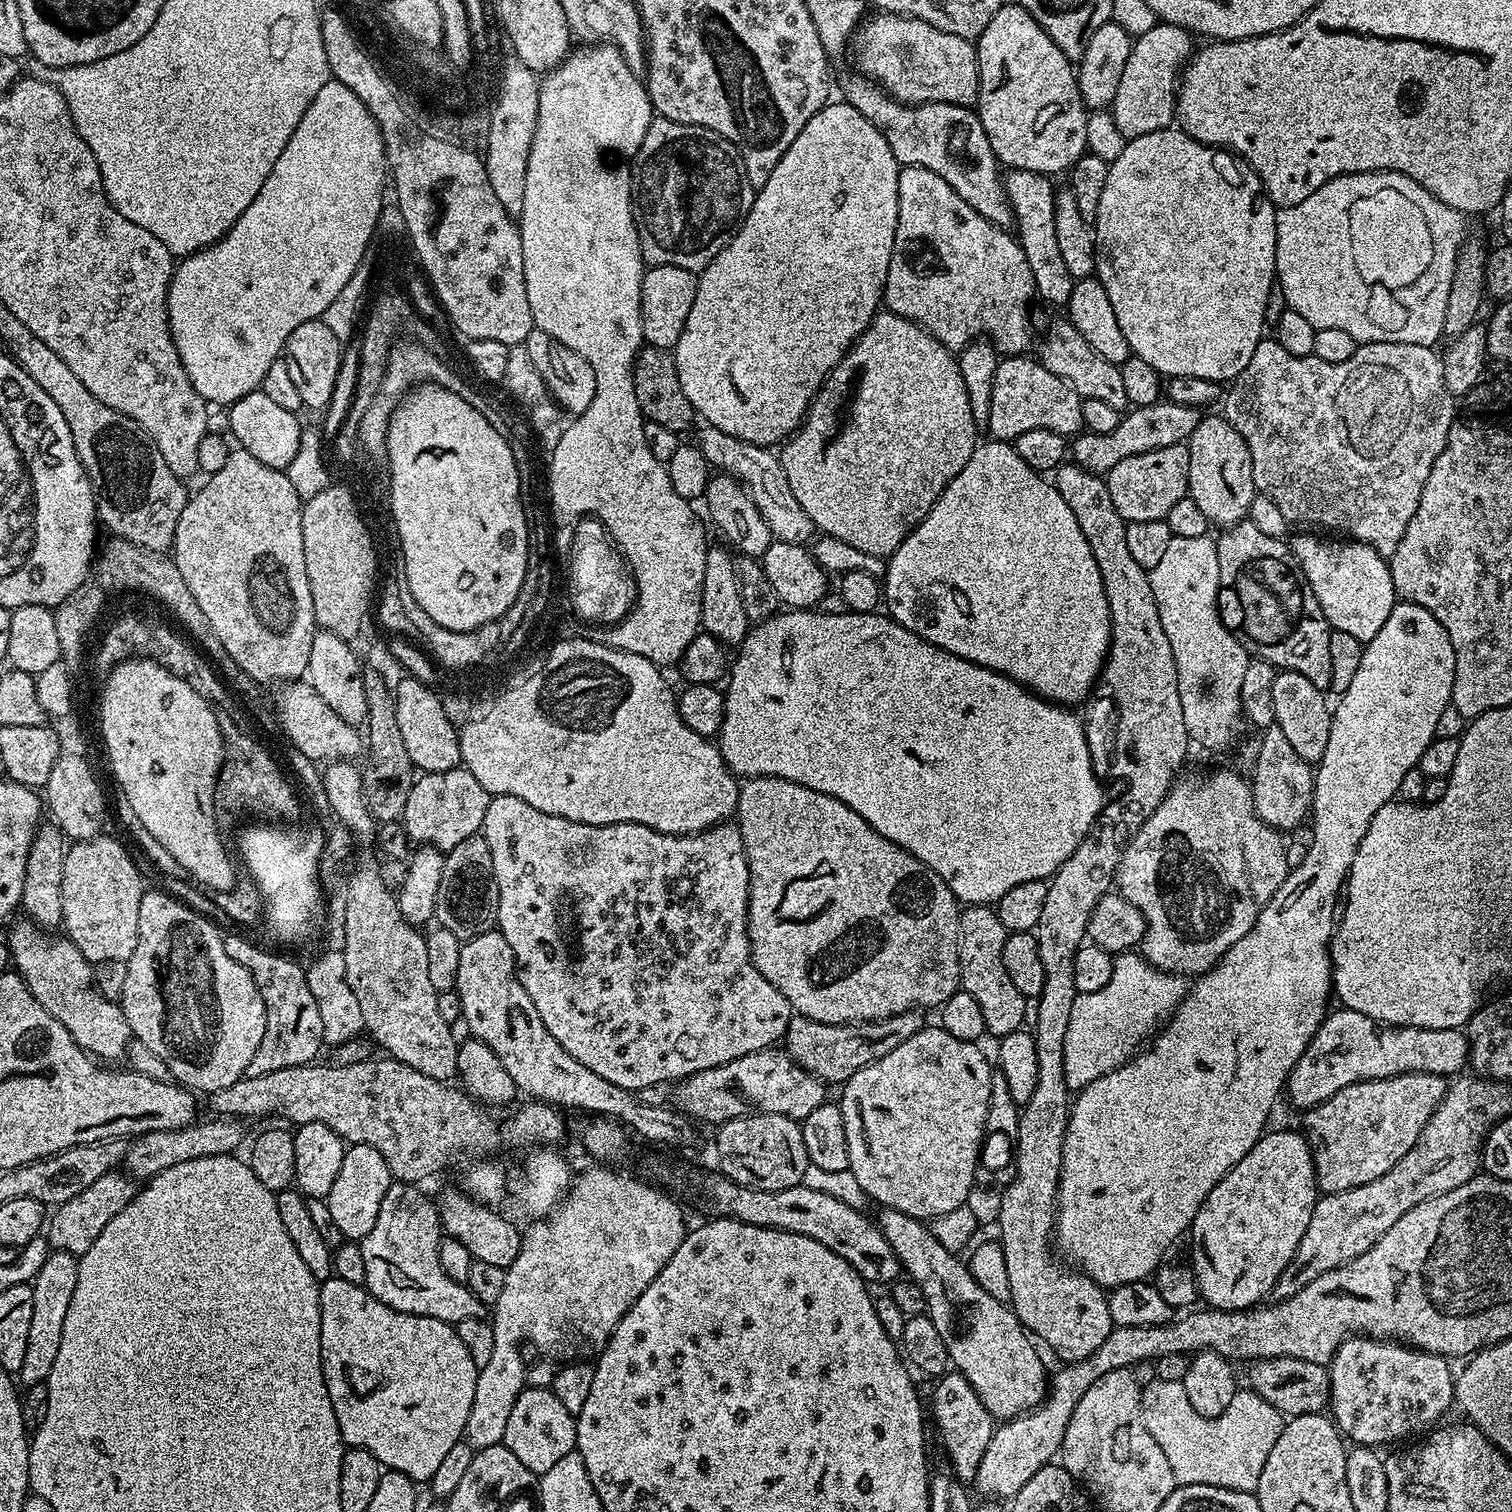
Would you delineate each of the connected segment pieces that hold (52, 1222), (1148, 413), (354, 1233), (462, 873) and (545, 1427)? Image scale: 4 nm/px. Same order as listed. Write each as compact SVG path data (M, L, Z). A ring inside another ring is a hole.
M113 1170L98 1178L98 1182L86 1186L82 1194L74 1194L70 1202L59 1205L46 1224L46 1239L49 1245L61 1252L70 1252L77 1258L84 1256L86 1250L94 1246L94 1238L98 1238L98 1234L106 1230L106 1222L110 1222L114 1214L121 1212L135 1198L138 1188L131 1183L135 1184L123 1171Z
M1167 402L1133 407L1127 414L1121 415L1118 426L1112 432L1098 434L1085 431L1077 435L1071 441L1070 456L1074 463L1086 470L1107 474L1114 466L1118 466L1118 462L1122 462L1122 458L1134 458L1134 454L1146 454L1166 446L1185 443L1194 426L1198 426L1201 415L1201 409Z
M354 1144L345 1147L342 1167L338 1169L338 1178L334 1178L334 1187L330 1189L330 1194L326 1198L330 1206L330 1215L345 1241L362 1241L366 1238L366 1234L370 1234L370 1230L374 1230L382 1198L386 1198L386 1190L393 1182L386 1159L374 1150L374 1146Z
M483 834L470 838L462 838L458 846L444 853L442 866L442 882L438 882L438 902L436 903L435 923L441 928L450 930L460 941L478 938L478 934L486 934L497 927L498 918L498 882L494 878L494 858L490 854L490 846Z
M525 1387L514 1402L514 1410L510 1410L510 1418L506 1418L506 1434L502 1442L526 1470L543 1474L566 1458L566 1454L576 1451L576 1418L562 1406L562 1402L558 1402L551 1388Z

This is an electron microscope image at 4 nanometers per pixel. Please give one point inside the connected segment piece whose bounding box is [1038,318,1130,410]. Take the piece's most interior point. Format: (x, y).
(1064, 352)

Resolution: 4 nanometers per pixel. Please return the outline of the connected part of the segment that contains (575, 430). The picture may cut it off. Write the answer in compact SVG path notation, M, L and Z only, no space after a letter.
M592 42L587 46L578 48L569 51L564 62L540 80L536 133L530 150L530 162L526 170L526 194L522 202L522 214L518 217L518 227L522 238L522 262L524 263L524 277L526 278L526 298L530 298L532 323L538 330L550 334L550 338L558 338L558 342L562 342L562 346L570 346L570 350L574 350L574 354L582 354L582 358L586 358L586 362L590 362L590 370L594 370L594 386L596 387L596 393L590 406L586 406L586 410L573 419L576 421L565 432L561 431L557 435L556 444L550 449L552 461L546 464L546 489L547 495L550 497L551 507L555 511L557 508L560 512L569 512L572 518L595 517L604 525L636 582L636 601L631 612L619 623L597 627L591 633L590 638L594 642L605 644L614 650L642 654L642 658L646 658L658 666L665 666L664 664L676 666L684 657L684 651L690 646L690 642L694 642L696 633L701 631L702 578L706 575L706 554L710 547L710 541L708 541L707 534L704 533L705 521L697 516L691 503L682 499L678 490L674 490L674 486L670 486L666 464L658 461L650 452L644 433L644 412L638 406L638 398L634 395L632 367L636 361L636 355L646 344L640 311L640 291L642 290L646 265L640 253L638 230L632 217L631 163L635 160L638 150L642 146L642 138L646 138L646 130L654 118L654 113L645 81L633 72L632 67L624 61L622 54L614 45Z

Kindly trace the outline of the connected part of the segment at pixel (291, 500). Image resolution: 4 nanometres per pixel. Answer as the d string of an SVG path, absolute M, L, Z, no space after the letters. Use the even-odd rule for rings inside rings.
M239 446L233 447L229 451L222 470L211 473L205 480L208 481L188 499L178 518L174 541L174 559L178 571L182 574L183 581L190 586L195 601L206 614L207 621L210 622L215 634L218 634L219 641L226 646L227 653L234 658L241 670L252 681L262 686L262 684L274 683L273 685L275 685L277 682L299 680L307 673L310 662L310 646L314 646L314 638L318 631L318 625L314 618L314 598L310 598L310 578L306 578L306 554L302 542L302 501L295 493L294 486L290 484L290 478L287 477L284 470L266 466L266 462L258 462L258 458L254 458L254 454L250 454Z

